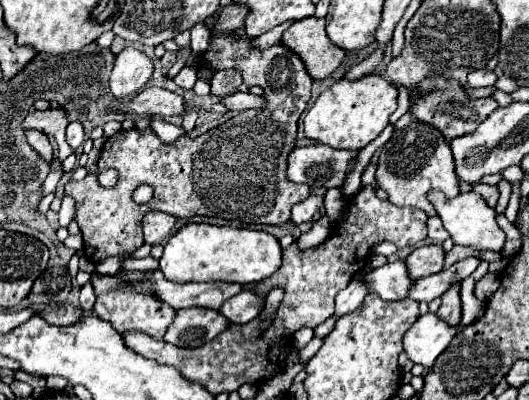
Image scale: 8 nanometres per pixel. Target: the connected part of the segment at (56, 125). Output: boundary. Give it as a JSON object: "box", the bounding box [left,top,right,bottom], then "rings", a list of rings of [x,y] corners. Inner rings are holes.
{"box":[23,109,73,161],"rings":[[[47,109],[47,111],[29,113],[25,117],[25,121],[23,121],[23,131],[37,129],[41,133],[53,135],[55,141],[57,141],[57,147],[59,147],[57,159],[59,161],[65,161],[73,153],[73,149],[69,147],[69,143],[65,139],[65,127],[67,125],[69,125],[69,119],[65,117],[63,111],[59,111],[59,109]]]}

